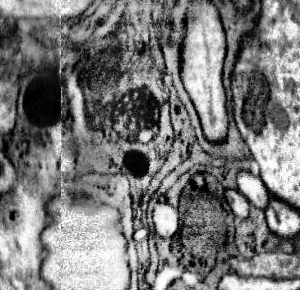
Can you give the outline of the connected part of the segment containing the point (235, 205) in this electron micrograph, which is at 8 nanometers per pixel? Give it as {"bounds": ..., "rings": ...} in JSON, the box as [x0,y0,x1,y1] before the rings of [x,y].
{"bounds":[225,190,251,220],"rings":[[[225,190],[225,198],[227,198],[233,214],[237,218],[245,220],[247,214],[249,214],[249,208],[251,208],[249,202],[247,202],[247,198],[243,198],[243,194],[239,194],[239,190]]]}

